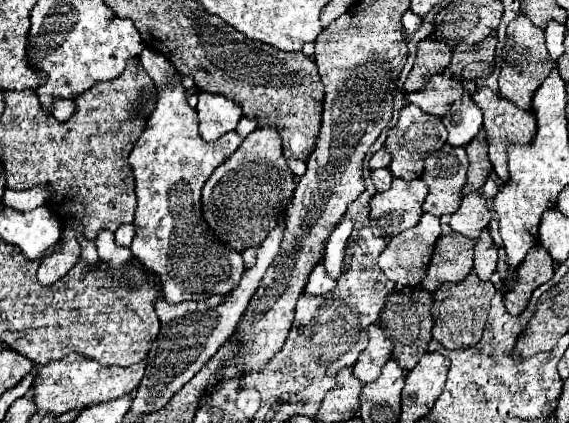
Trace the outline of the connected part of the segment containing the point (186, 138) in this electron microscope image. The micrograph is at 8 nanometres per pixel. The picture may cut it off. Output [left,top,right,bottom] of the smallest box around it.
[128,49,244,303]

